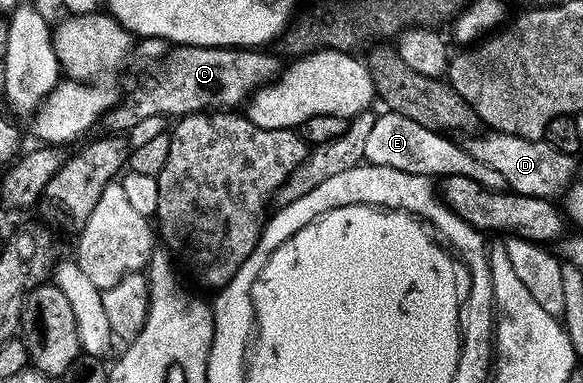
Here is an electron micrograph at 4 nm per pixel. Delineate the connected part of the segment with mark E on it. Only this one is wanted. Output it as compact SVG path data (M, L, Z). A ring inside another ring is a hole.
M390 111L380 112L375 118L373 127L369 130L369 135L365 142L365 155L363 161L369 165L380 165L381 167L393 167L397 171L405 171L413 175L430 177L432 179L442 179L453 175L465 175L486 189L497 189L500 191L507 189L505 178L493 167L485 163L477 163L473 155L467 153L462 144L450 141L446 132L438 129L430 129L421 123L413 123L400 113Z

